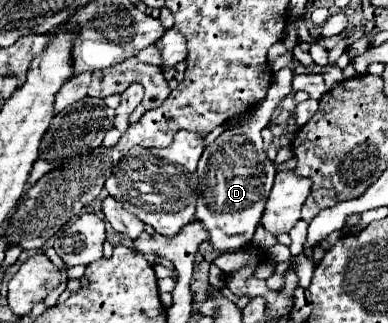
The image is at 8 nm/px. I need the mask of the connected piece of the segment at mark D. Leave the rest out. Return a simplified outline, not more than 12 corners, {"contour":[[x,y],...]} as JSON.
{"contour":[[293,69],[199,159],[197,219],[217,253],[251,243],[273,187],[263,149]]}

